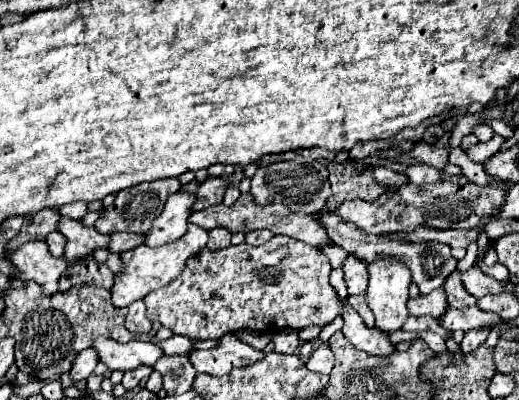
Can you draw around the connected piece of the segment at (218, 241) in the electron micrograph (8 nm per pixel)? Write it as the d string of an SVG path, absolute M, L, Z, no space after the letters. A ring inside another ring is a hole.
M211 229L209 231L209 243L207 243L209 249L219 251L219 249L225 249L227 245L231 245L231 233L229 231L225 231L225 229Z

